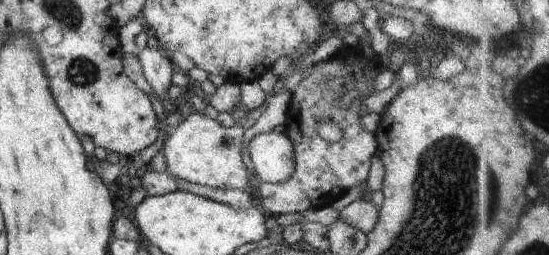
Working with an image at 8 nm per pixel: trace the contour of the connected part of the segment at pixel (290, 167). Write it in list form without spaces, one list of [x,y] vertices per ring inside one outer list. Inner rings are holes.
[[[261,133],[253,137],[248,151],[254,163],[256,181],[279,184],[295,172],[295,153],[286,133]]]

